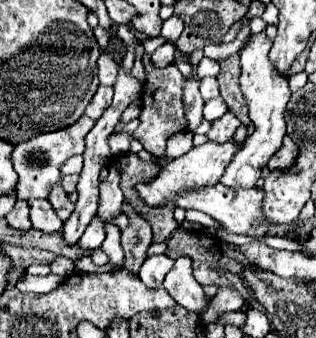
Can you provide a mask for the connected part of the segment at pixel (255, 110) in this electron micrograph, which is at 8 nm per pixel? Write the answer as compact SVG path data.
M253 35L249 45L241 51L241 89L245 91L245 99L249 105L249 117L255 125L253 135L247 137L245 147L233 157L229 163L225 175L221 177L223 185L229 185L233 189L249 189L255 187L255 183L261 177L261 169L267 165L269 157L281 147L281 139L285 137L285 107L291 99L291 89L285 77L277 73L277 69L269 61L269 49L271 49L271 39L265 35Z

